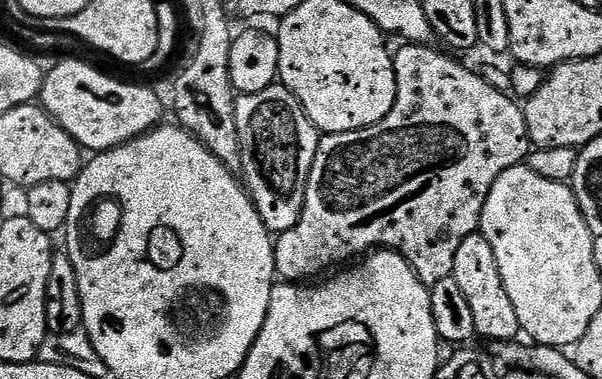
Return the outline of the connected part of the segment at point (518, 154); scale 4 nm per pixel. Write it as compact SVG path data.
M406 43L401 47L403 49L399 53L393 54L396 103L392 107L392 111L388 111L386 118L380 123L369 125L366 129L328 133L319 140L316 159L312 163L312 171L305 183L304 211L300 215L300 223L296 223L296 227L292 227L292 231L277 234L274 241L274 268L277 276L283 282L309 282L311 279L317 278L314 277L317 273L322 273L325 269L332 268L333 265L343 264L342 266L345 266L371 251L380 249L391 249L394 253L399 253L428 287L440 283L440 279L454 276L456 250L460 248L460 243L464 243L464 239L468 239L468 235L479 232L484 203L488 199L488 191L492 191L492 183L496 183L496 179L500 179L500 175L504 175L504 171L523 164L529 158L532 146L528 135L526 111L509 92L507 92L508 94L501 93L496 86L489 85L480 74L465 69L460 62L453 61L452 58L445 57L442 53L437 53L434 47L413 43Z

